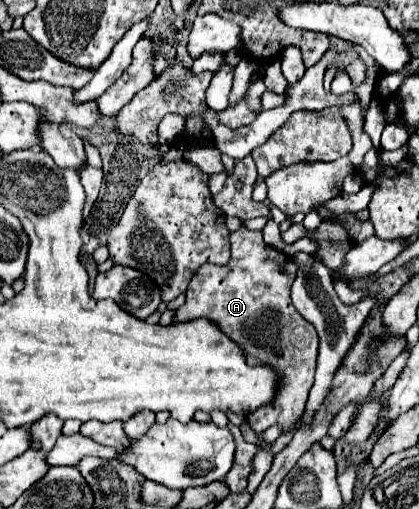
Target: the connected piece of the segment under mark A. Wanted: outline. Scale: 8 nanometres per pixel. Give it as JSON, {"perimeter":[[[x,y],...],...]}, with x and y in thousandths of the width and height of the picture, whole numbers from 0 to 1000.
{"perimeter":[[[575,444],[551,460],[551,511],[542,523],[480,523],[446,566],[442,597],[418,613],[413,633],[451,633],[494,625],[537,660],[566,672],[589,703],[589,715],[642,715],[661,739],[661,770],[652,790],[589,813],[589,833],[613,849],[666,833],[675,849],[723,817],[733,774],[747,758],[761,660],[695,597],[695,558],[709,542],[709,519],[685,499],[628,475],[623,456],[599,456]]]}

